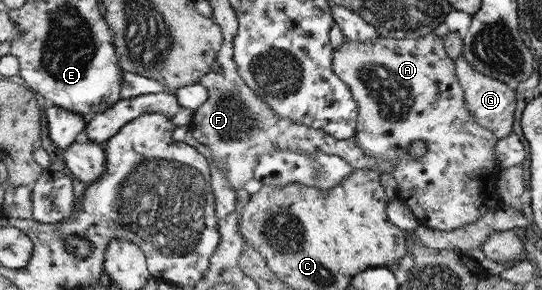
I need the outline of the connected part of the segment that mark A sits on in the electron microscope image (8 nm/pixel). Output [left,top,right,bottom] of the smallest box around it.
[333,33,505,232]

